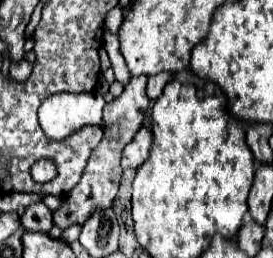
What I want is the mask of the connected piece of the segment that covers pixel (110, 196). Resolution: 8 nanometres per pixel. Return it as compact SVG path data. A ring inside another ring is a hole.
M131 77L131 81L125 85L125 91L121 97L117 97L113 103L105 105L103 109L103 139L101 143L93 149L91 159L83 171L81 181L63 197L63 207L53 213L53 221L57 227L67 229L75 223L85 223L89 219L89 213L97 207L111 207L117 191L119 191L119 179L121 179L121 153L125 145L135 137L135 133L143 125L145 111L149 107L149 99L145 95L145 83L147 77Z

